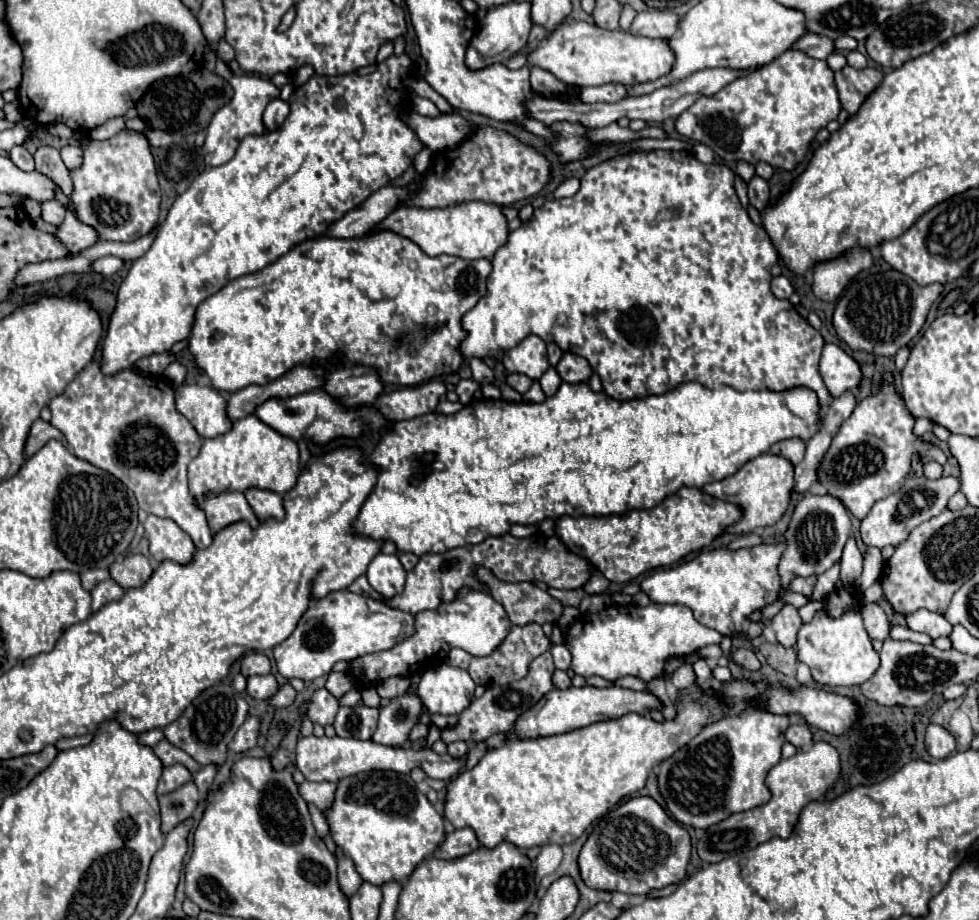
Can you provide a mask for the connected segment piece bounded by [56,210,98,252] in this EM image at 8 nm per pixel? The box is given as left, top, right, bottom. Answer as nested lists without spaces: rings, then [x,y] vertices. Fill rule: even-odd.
[[[66,210],[66,218],[64,218],[64,222],[58,226],[56,238],[58,238],[70,252],[86,250],[86,248],[90,248],[90,246],[98,240],[94,228],[88,228],[86,224],[80,224],[70,210]]]

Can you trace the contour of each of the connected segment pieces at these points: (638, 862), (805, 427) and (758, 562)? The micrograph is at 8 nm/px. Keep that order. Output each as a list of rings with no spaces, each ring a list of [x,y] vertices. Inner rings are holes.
[[[636,796],[596,822],[578,856],[580,878],[586,886],[596,890],[648,894],[654,888],[678,884],[686,878],[690,850],[690,834],[674,822],[656,800]]]
[[[562,382],[558,392],[552,398],[546,398],[544,402],[508,402],[508,400],[480,400],[474,404],[464,406],[460,412],[444,416],[438,412],[430,412],[424,416],[418,416],[414,420],[404,420],[394,426],[390,434],[386,434],[376,450],[368,456],[368,462],[380,466],[378,482],[370,496],[366,498],[360,516],[354,522],[354,530],[358,534],[370,536],[374,540],[392,540],[398,546],[398,552],[414,552],[418,556],[428,554],[428,552],[448,552],[458,546],[466,544],[480,544],[488,536],[504,536],[512,524],[536,524],[542,522],[544,518],[560,518],[564,514],[568,516],[610,516],[610,514],[624,514],[628,506],[632,510],[642,510],[642,508],[654,508],[664,500],[664,496],[670,496],[672,492],[678,492],[682,486],[692,486],[692,488],[702,488],[704,484],[712,480],[722,480],[726,476],[732,476],[738,468],[742,468],[748,460],[754,460],[758,454],[768,452],[768,448],[776,442],[788,440],[788,438],[800,438],[808,442],[818,430],[822,428],[822,414],[820,414],[820,402],[814,390],[796,386],[790,390],[774,392],[774,390],[748,390],[748,392],[738,392],[734,388],[720,388],[720,390],[708,390],[698,382],[684,382],[676,386],[670,392],[664,394],[652,394],[646,398],[634,398],[634,400],[624,400],[618,402],[604,392],[594,392],[586,382],[578,384],[568,384]],[[424,452],[434,452],[436,460],[432,462],[432,472],[428,472],[418,486],[410,484],[412,472],[422,470],[422,454]]]
[[[760,544],[736,552],[726,548],[700,552],[688,562],[646,576],[640,582],[640,590],[658,604],[684,604],[700,624],[714,628],[724,636],[732,636],[742,630],[744,618],[750,612],[776,602],[778,596],[784,594],[780,592],[780,576],[776,570],[782,552],[784,544]]]

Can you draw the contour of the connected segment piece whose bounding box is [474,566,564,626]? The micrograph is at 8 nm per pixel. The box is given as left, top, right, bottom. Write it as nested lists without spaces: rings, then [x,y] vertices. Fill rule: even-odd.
[[[484,566],[474,570],[474,578],[490,590],[496,602],[504,606],[512,624],[558,624],[558,618],[562,616],[564,606],[532,582],[502,582]]]

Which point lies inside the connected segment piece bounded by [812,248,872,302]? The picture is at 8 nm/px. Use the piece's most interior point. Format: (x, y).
(830, 278)

